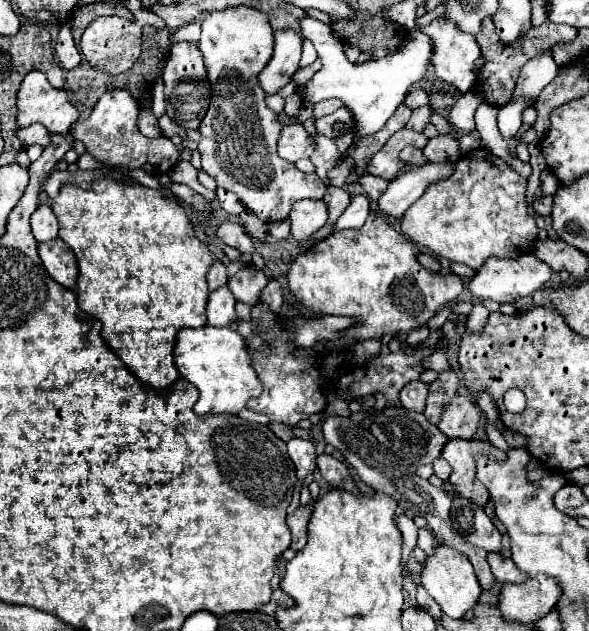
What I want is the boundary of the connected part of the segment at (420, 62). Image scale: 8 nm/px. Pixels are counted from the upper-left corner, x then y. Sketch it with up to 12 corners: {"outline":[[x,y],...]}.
{"outline":[[306,16],[322,68],[298,94],[340,98],[356,140],[374,134],[424,78],[430,36],[408,30],[398,52],[352,64],[328,24]]}

